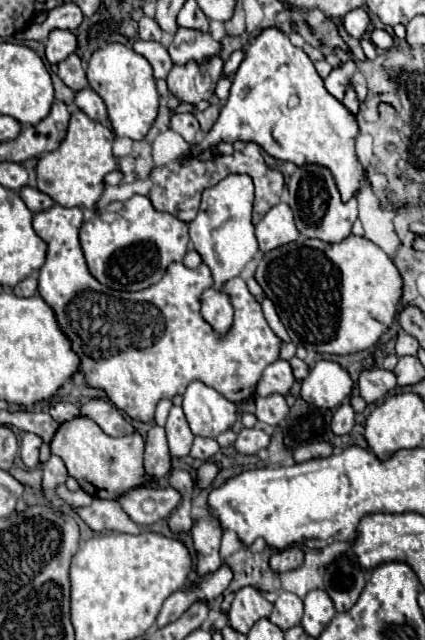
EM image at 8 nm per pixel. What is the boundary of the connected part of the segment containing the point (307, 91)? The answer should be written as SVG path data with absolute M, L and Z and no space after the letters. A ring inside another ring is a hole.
M265 27L261 33L255 37L253 43L245 47L245 59L241 61L237 73L233 75L233 85L229 91L229 99L225 107L221 109L221 115L213 129L207 133L207 137L197 143L189 155L199 155L201 151L215 147L219 141L253 141L261 145L271 157L281 159L281 161L293 161L295 165L303 163L321 163L333 171L333 177L337 179L337 187L341 191L341 199L353 197L359 187L365 183L363 181L363 167L359 165L355 157L355 141L353 137L357 135L357 121L355 117L345 109L341 101L337 101L323 85L323 79L317 75L311 59L307 53L299 47L295 47L289 37L277 29L277 27ZM299 97L299 105L291 107L291 99Z

